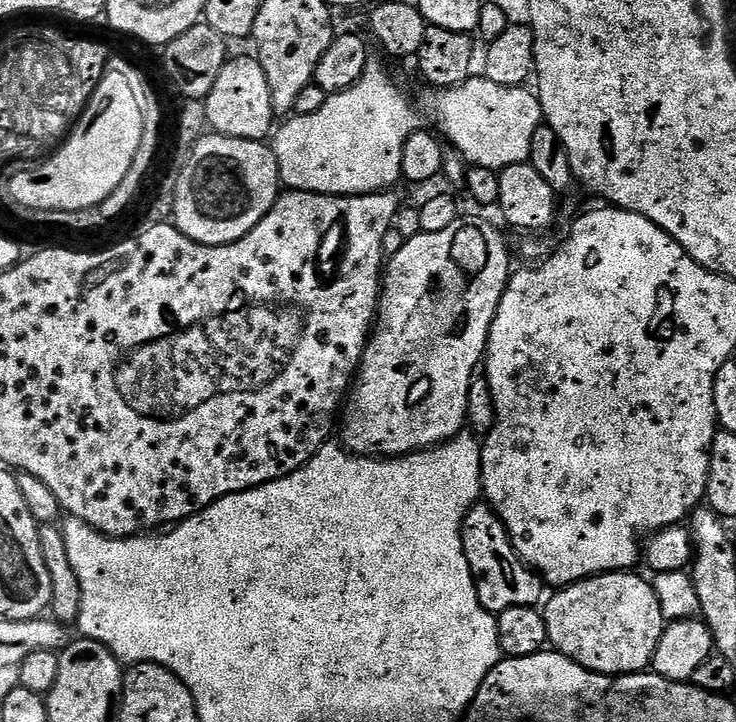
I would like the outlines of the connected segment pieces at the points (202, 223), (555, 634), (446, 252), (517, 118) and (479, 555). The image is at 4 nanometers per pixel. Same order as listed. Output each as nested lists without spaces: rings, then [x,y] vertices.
[[[205,134],[194,146],[188,160],[183,161],[180,177],[174,181],[176,190],[176,210],[174,223],[176,229],[186,238],[199,244],[233,244],[238,242],[274,206],[277,196],[281,195],[282,185],[276,155],[271,147],[262,140],[247,140],[246,138],[230,138]]]
[[[632,570],[604,572],[553,591],[542,608],[548,644],[601,676],[630,676],[645,671],[658,650],[666,621],[651,583],[636,574]]]
[[[461,215],[454,222],[450,222],[446,230],[438,230],[438,234],[419,232],[414,238],[404,241],[402,250],[398,250],[398,254],[390,257],[382,273],[382,287],[374,327],[369,335],[368,343],[364,345],[364,356],[360,359],[358,375],[355,377],[350,399],[342,412],[343,447],[357,456],[377,458],[407,456],[410,452],[420,452],[423,448],[435,448],[437,444],[444,444],[462,431],[468,419],[468,395],[470,382],[475,373],[472,371],[475,368],[477,371],[485,359],[490,326],[496,317],[498,302],[502,302],[502,294],[508,285],[510,269],[513,267],[511,264],[512,260],[508,257],[508,244],[504,241],[503,234],[490,221],[479,220],[476,216]]]
[[[483,74],[457,84],[447,93],[448,104],[440,108],[439,131],[443,139],[449,145],[452,143],[457,148],[453,149],[469,165],[478,168],[499,170],[529,163],[530,142],[534,139],[534,130],[538,130],[544,120],[544,111],[539,95],[528,90],[524,86],[498,86]]]
[[[477,502],[466,514],[462,526],[462,546],[466,562],[470,562],[476,593],[487,612],[498,614],[514,606],[536,606],[545,599],[544,581],[516,553],[506,526],[487,502]]]

